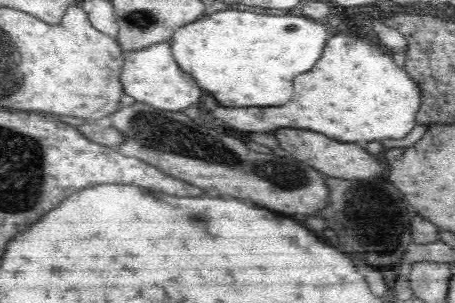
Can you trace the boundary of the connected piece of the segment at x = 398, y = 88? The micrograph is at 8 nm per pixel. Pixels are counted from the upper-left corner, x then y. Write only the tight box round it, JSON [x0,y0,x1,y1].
[204,32,423,141]

